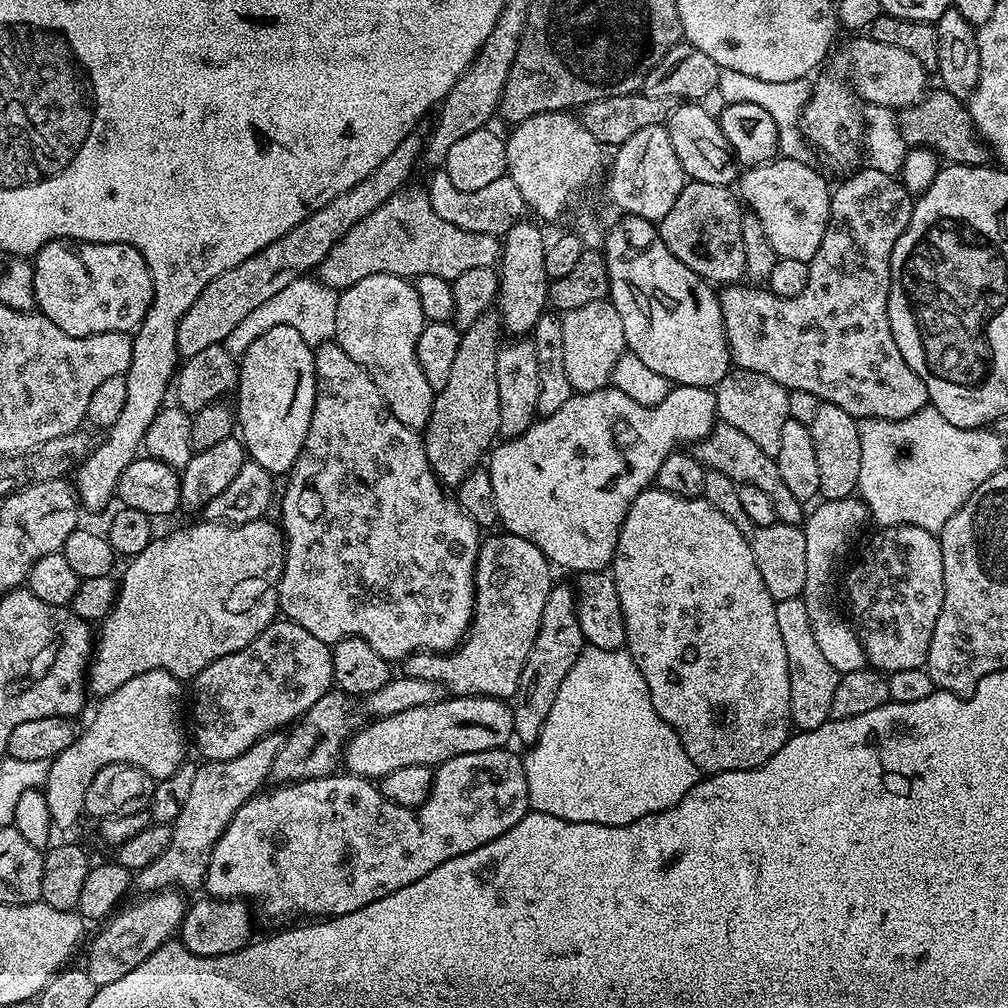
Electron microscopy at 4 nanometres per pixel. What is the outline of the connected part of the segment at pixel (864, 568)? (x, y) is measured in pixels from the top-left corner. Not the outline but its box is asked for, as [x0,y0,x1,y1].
[844,524,944,674]

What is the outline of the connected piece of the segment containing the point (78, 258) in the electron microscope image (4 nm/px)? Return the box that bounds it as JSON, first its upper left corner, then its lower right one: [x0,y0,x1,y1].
[34,240,152,336]

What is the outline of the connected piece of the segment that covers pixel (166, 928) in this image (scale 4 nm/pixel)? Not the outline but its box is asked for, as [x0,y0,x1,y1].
[82,890,186,988]

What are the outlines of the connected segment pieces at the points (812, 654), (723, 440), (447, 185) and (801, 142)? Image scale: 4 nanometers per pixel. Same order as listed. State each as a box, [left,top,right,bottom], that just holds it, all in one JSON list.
[[776,596,841,732],[694,422,806,525],[426,170,526,238],[715,68,813,161]]

